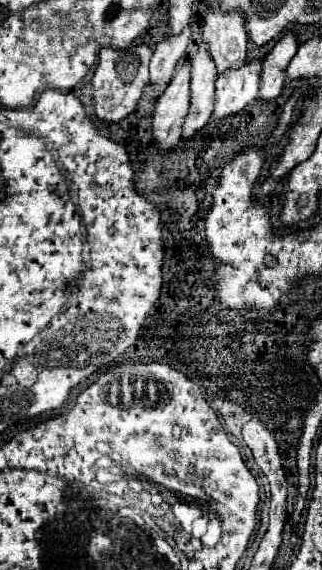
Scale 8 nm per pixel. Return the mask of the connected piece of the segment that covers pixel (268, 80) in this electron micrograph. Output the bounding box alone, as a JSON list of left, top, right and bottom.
[258,32,298,100]

